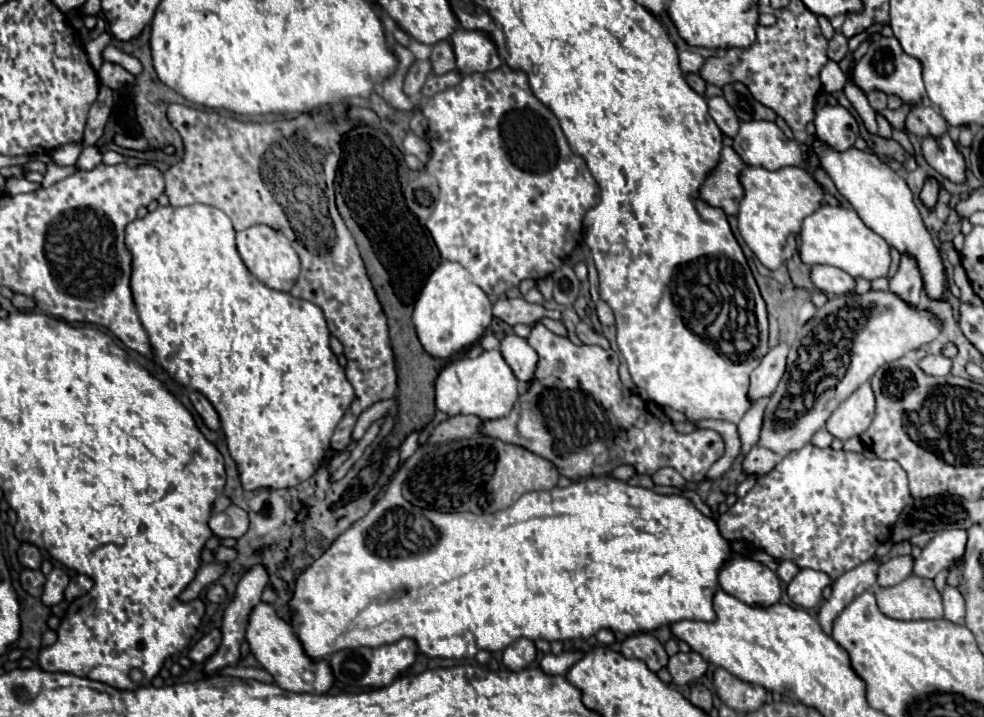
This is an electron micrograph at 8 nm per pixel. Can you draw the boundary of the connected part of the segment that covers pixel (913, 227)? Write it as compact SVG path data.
M814 140L814 150L820 156L822 168L834 180L838 192L852 204L862 222L872 228L878 236L882 236L890 246L898 248L900 254L912 254L918 260L918 268L922 272L922 280L926 282L926 290L932 298L940 298L946 292L946 276L940 254L926 230L920 210L914 204L914 196L906 182L898 178L876 154L862 152L856 148L848 148L846 152L834 152L832 148Z

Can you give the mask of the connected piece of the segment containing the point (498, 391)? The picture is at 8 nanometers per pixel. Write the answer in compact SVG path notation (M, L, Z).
M484 350L476 358L458 358L450 362L436 380L436 408L448 416L474 414L482 420L508 416L518 398L518 378L502 358L500 350Z

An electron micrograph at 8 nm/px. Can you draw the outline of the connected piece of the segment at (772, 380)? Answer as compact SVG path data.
M780 342L766 352L766 356L758 364L758 368L750 374L750 400L770 396L776 390L776 386L786 370L786 356L788 356L786 342Z

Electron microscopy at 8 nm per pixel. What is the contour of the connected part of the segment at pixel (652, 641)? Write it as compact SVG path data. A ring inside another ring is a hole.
M640 632L632 634L622 642L622 654L626 658L638 658L646 662L646 666L652 672L658 672L668 664L668 654L664 646L658 642L658 638L650 632Z

